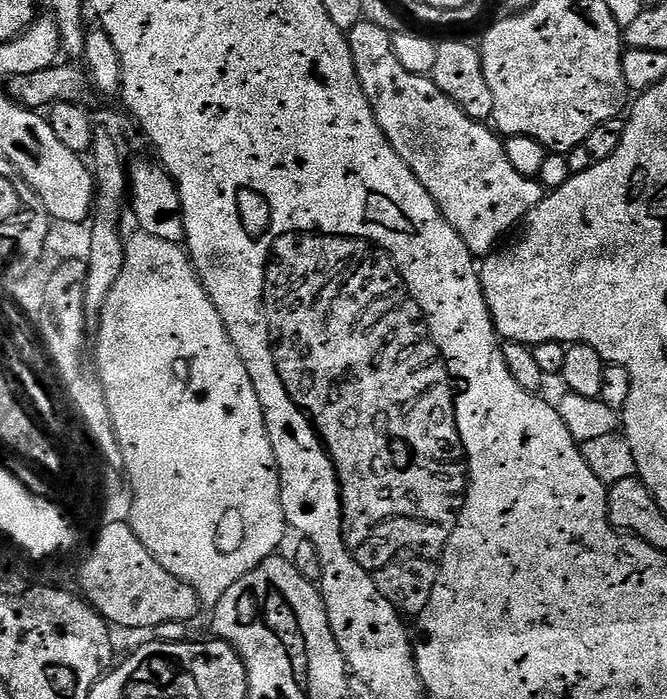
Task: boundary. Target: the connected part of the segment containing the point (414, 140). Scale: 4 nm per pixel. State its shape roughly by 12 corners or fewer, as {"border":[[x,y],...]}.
{"border":[[393,33],[346,35],[382,134],[473,257],[540,205]]}

